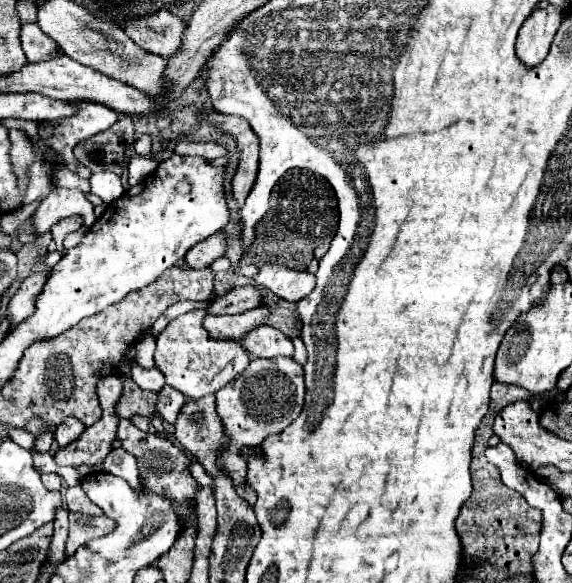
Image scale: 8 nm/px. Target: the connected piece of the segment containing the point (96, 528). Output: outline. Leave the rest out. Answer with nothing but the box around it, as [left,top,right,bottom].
[66,513,114,555]

